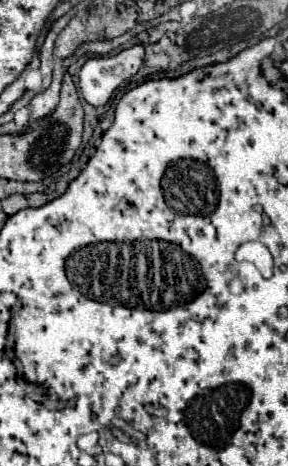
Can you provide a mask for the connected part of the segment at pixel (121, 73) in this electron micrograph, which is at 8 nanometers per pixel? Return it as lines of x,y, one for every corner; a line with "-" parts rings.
137,43
113,57
87,59
79,73
79,87
85,101
95,107
105,105
113,91
139,71
143,57
145,49
141,43

